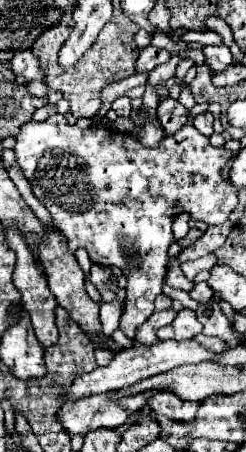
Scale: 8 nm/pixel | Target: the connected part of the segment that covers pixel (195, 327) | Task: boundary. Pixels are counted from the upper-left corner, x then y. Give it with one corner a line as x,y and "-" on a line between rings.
191,309
177,311
175,321
161,327
161,331
157,331
161,341
167,341
167,339
193,339
197,333
201,333
201,323
199,323
195,311
191,311

